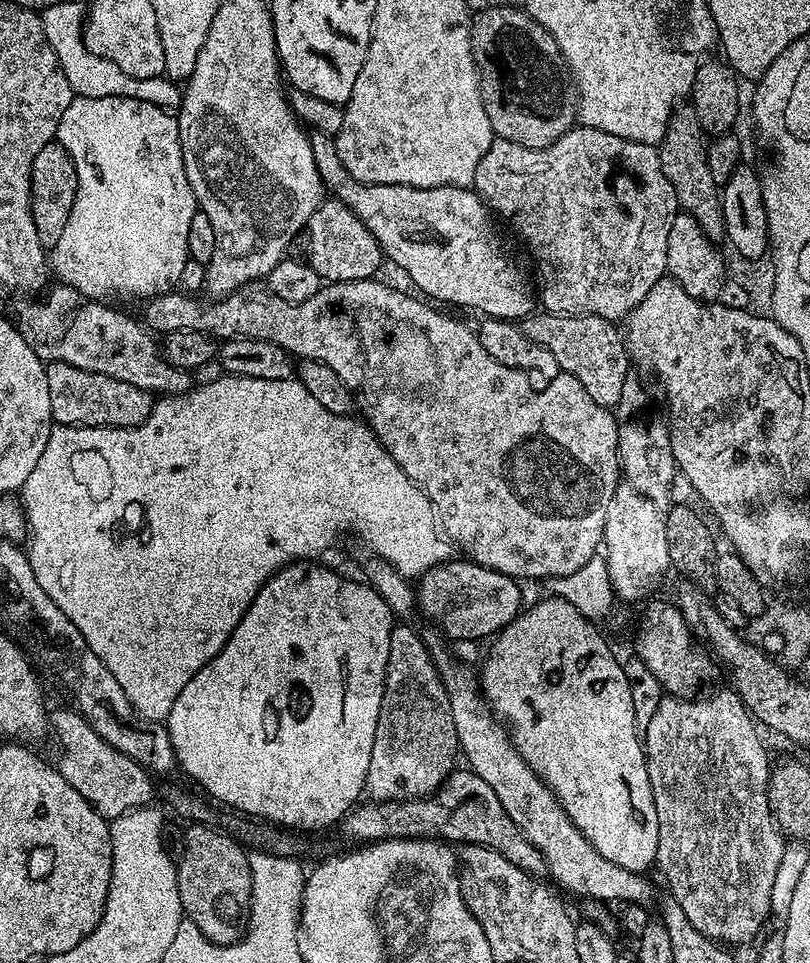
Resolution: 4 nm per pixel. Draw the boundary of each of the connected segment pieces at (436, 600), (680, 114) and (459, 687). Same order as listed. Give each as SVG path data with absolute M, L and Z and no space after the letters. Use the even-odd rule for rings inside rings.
M457 558L452 564L436 565L422 574L418 583L420 586L418 584L416 593L419 611L442 624L441 631L449 639L489 639L522 610L521 585L513 577L492 571L466 558Z
M681 102L672 110L672 116L666 126L666 134L660 139L658 151L662 162L662 174L670 178L676 191L676 203L689 216L696 219L705 234L720 242L725 239L724 202L721 189L714 182L708 165L708 145L704 127L691 103Z
M425 633L424 643L430 658L440 676L442 686L450 698L450 706L454 714L454 726L458 730L460 752L468 759L467 767L487 782L490 790L498 794L498 802L502 802L502 810L510 814L510 818L522 830L522 834L544 858L549 871L561 889L566 888L576 896L589 896L592 900L620 900L624 904L649 903L652 896L652 884L647 875L626 870L626 866L618 866L618 862L610 862L594 850L592 843L574 826L574 822L566 814L566 810L558 803L552 789L542 777L521 756L512 741L511 733L494 715L488 701L484 698L483 689L477 669L463 664L452 657L452 652L444 644L441 633Z

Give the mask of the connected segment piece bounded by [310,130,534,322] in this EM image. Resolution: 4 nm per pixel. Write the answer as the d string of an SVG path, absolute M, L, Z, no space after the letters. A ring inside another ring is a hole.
M313 131L312 153L318 174L322 178L325 189L342 203L374 234L380 244L380 251L388 256L421 288L425 297L444 304L457 304L460 308L477 308L485 317L498 320L523 321L534 311L534 288L528 285L528 276L504 253L504 244L496 233L497 221L487 203L479 192L468 186L445 186L443 188L415 188L401 184L359 184L348 173L342 158L336 149L335 139L328 138Z

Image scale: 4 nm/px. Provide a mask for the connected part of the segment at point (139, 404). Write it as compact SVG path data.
M66 362L49 363L45 374L50 410L56 424L74 424L77 428L133 428L141 424L154 407L153 393L106 374L78 370Z

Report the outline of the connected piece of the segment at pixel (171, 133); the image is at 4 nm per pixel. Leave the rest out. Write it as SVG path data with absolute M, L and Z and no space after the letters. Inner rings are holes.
M76 96L70 106L62 114L58 122L56 140L70 154L76 167L78 187L74 206L70 214L70 222L62 230L62 238L58 238L55 248L50 252L50 268L60 284L69 284L74 290L92 297L93 300L107 301L108 296L125 296L128 300L147 302L152 297L171 292L184 276L184 267L189 267L188 239L190 238L190 221L198 211L196 195L186 178L186 170L182 162L182 146L180 145L180 122L169 109L154 106L154 102L142 102L138 98L86 98Z

